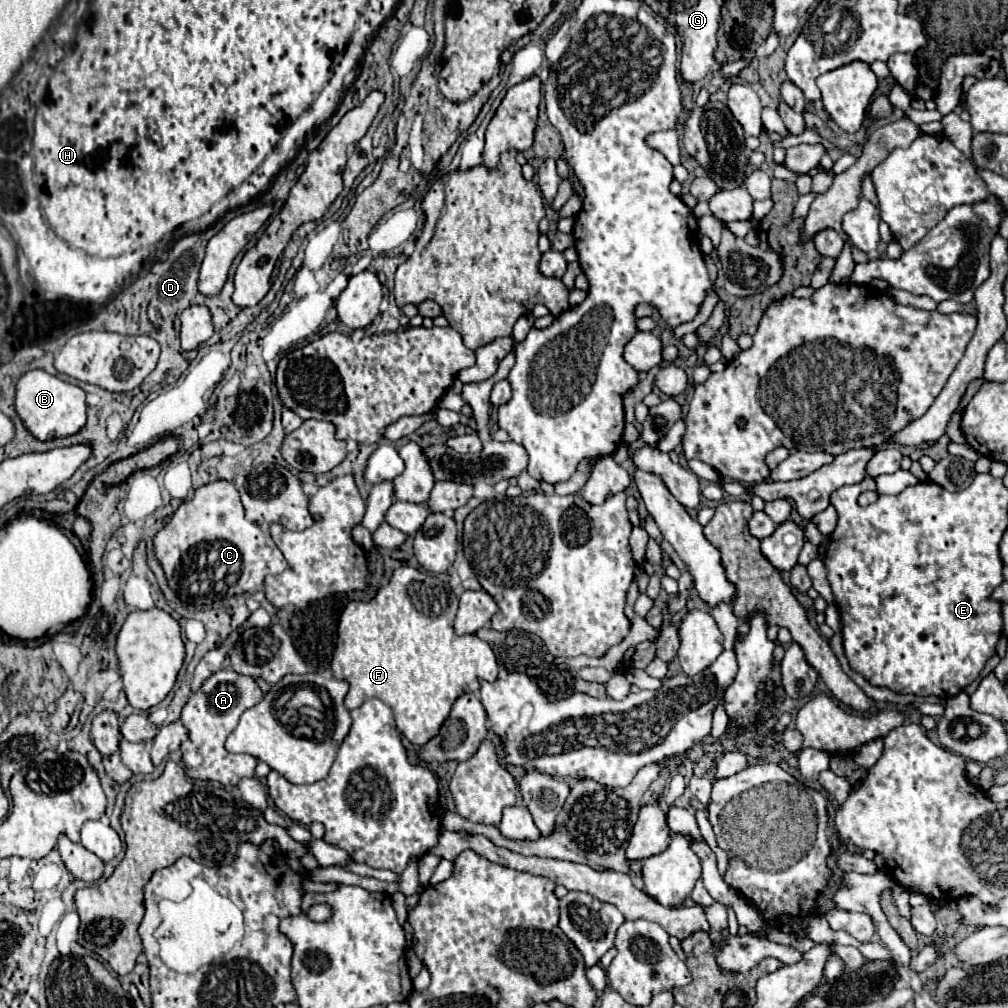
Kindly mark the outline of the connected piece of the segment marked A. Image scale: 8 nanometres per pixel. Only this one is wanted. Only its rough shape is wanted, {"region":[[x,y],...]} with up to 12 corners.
{"region":[[220,669],[190,695],[182,761],[192,779],[236,785],[258,759],[224,749],[258,683]]}

